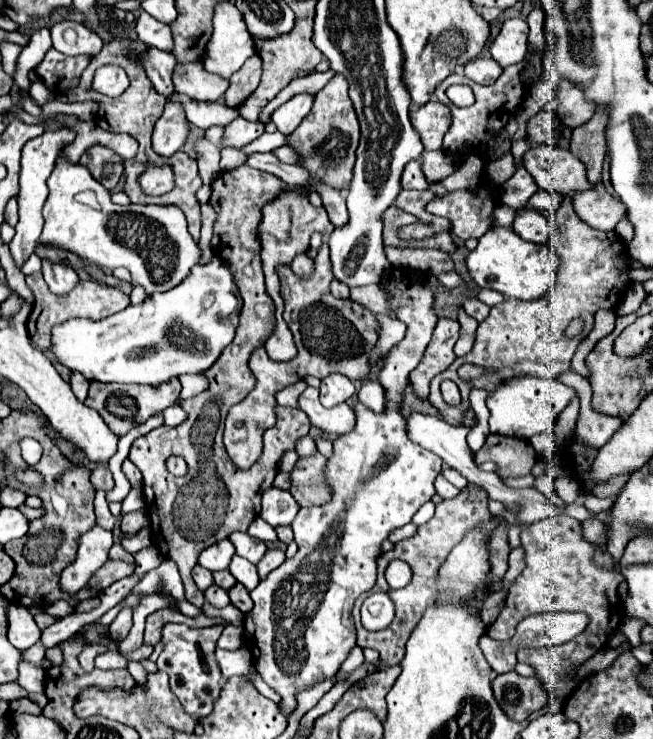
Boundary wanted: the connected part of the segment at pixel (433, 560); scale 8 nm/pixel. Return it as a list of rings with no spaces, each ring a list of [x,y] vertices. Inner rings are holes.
[[[467,484],[467,488],[463,488],[459,496],[455,496],[451,500],[439,502],[437,508],[435,508],[435,516],[427,524],[419,526],[417,532],[415,532],[415,536],[397,542],[393,550],[385,552],[377,560],[377,582],[375,582],[375,586],[367,594],[361,594],[357,598],[357,602],[353,606],[353,620],[355,620],[355,626],[357,626],[357,644],[361,648],[373,648],[373,650],[377,650],[381,654],[381,664],[383,666],[393,666],[393,664],[399,664],[401,662],[401,658],[405,654],[405,642],[409,640],[409,636],[415,630],[417,622],[423,618],[425,610],[429,606],[433,606],[433,602],[437,602],[437,598],[439,598],[437,574],[439,574],[439,568],[443,566],[445,558],[449,556],[449,550],[453,546],[457,546],[457,542],[461,542],[461,538],[465,538],[465,534],[473,526],[477,526],[477,522],[485,522],[485,518],[491,518],[493,516],[489,512],[487,502],[489,502],[489,496],[485,494],[485,490],[481,490],[479,486]],[[395,558],[405,560],[411,566],[413,578],[411,578],[411,582],[405,588],[401,588],[401,590],[389,590],[389,596],[395,602],[395,620],[391,622],[391,626],[387,630],[383,630],[383,632],[369,632],[359,622],[359,608],[361,608],[363,600],[365,600],[365,596],[389,588],[387,582],[385,582],[385,578],[383,578],[383,572],[385,572],[387,564],[391,560],[395,560]]]

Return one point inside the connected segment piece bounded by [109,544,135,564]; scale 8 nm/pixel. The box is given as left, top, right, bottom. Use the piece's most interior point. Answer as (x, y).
(117, 553)

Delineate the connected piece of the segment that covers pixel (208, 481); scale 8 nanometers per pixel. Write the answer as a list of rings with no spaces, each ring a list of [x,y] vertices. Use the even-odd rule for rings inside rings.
[[[239,166],[231,172],[221,172],[217,176],[217,180],[211,184],[213,194],[209,204],[217,210],[217,222],[215,222],[215,242],[213,242],[213,250],[229,262],[229,266],[233,268],[235,274],[235,282],[239,286],[239,292],[243,296],[243,310],[239,314],[239,328],[237,328],[237,336],[235,340],[223,350],[221,358],[217,358],[217,362],[203,374],[209,382],[209,388],[193,398],[187,400],[179,400],[179,406],[187,412],[187,420],[181,422],[179,426],[171,428],[171,426],[159,426],[155,430],[151,430],[149,434],[137,438],[131,446],[129,452],[129,460],[141,470],[143,474],[143,496],[145,496],[145,508],[151,516],[151,540],[153,546],[159,548],[159,552],[171,560],[177,562],[183,584],[185,584],[185,596],[191,604],[195,606],[203,606],[205,596],[201,590],[197,590],[193,578],[191,578],[191,570],[197,564],[197,556],[201,554],[201,550],[205,550],[211,544],[217,544],[219,540],[229,538],[233,532],[241,530],[245,532],[249,522],[259,514],[261,510],[261,496],[265,492],[265,488],[273,486],[273,478],[279,472],[279,460],[285,452],[295,450],[297,440],[301,440],[303,436],[309,434],[309,418],[307,414],[303,414],[301,410],[291,407],[283,407],[277,405],[277,424],[269,430],[263,432],[263,456],[249,468],[249,470],[239,470],[225,454],[225,446],[223,446],[223,424],[225,424],[225,416],[227,410],[231,406],[235,406],[237,402],[241,402],[255,386],[255,376],[249,370],[249,358],[253,354],[253,350],[257,346],[263,346],[269,338],[269,334],[273,334],[273,326],[275,326],[275,318],[273,318],[273,300],[269,300],[267,290],[265,290],[265,276],[263,276],[263,268],[261,268],[261,240],[257,238],[257,230],[261,224],[261,210],[265,204],[273,202],[273,198],[277,194],[283,194],[289,184],[285,184],[281,178],[277,178],[271,172],[263,172],[263,170],[253,170],[249,166]],[[169,456],[183,456],[189,472],[185,476],[173,476],[167,470],[167,458]]]

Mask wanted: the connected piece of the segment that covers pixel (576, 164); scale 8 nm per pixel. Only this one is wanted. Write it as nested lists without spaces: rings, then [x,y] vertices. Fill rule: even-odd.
[[[541,144],[533,146],[523,156],[523,166],[545,190],[559,196],[567,196],[577,190],[591,190],[593,184],[587,182],[585,164],[577,160],[569,150]]]

